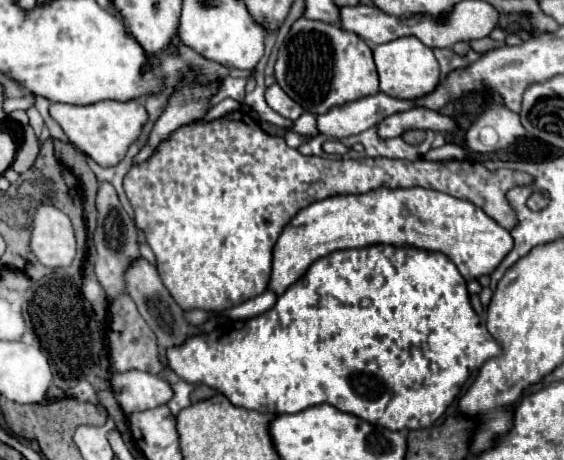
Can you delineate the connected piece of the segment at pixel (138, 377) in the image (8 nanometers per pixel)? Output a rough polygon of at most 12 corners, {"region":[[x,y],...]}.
{"region":[[114,372],[110,388],[124,414],[162,406],[174,394],[162,376]]}

